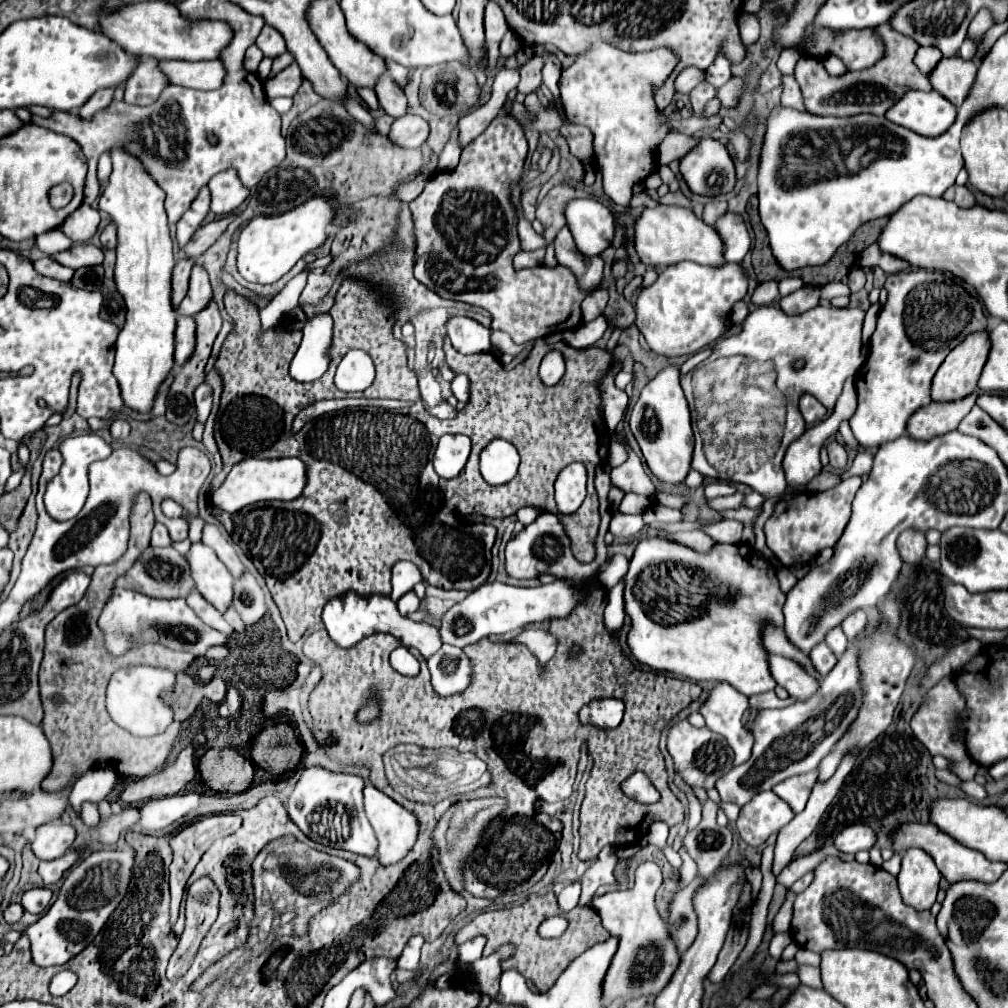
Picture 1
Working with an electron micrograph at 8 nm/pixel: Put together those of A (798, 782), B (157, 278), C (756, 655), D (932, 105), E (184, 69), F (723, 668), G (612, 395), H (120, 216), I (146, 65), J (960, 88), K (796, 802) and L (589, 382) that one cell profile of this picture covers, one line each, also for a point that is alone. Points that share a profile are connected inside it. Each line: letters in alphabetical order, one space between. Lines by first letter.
A K
B H
C F
D
E
G
I
J
L

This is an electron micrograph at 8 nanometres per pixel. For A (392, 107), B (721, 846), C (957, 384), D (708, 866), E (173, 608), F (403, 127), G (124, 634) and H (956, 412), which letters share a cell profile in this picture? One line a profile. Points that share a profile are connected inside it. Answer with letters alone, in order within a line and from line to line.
A
B D
C
E G
F
H

